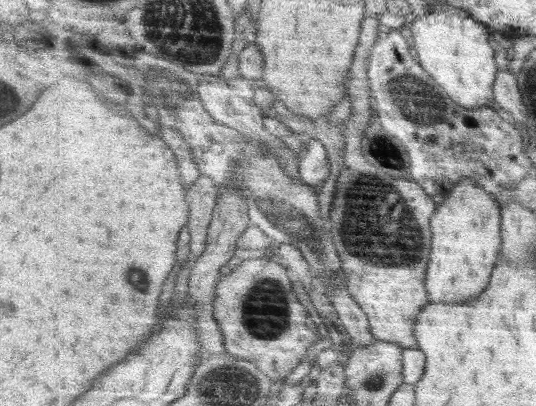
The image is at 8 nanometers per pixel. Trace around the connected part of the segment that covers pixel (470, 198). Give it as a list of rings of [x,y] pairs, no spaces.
[[[465,179],[461,181],[453,191],[445,197],[439,205],[437,217],[433,217],[433,265],[429,269],[429,291],[433,301],[457,301],[472,302],[477,299],[491,283],[493,271],[499,261],[499,253],[504,249],[501,229],[503,224],[502,205],[495,195],[481,187],[477,180]]]

